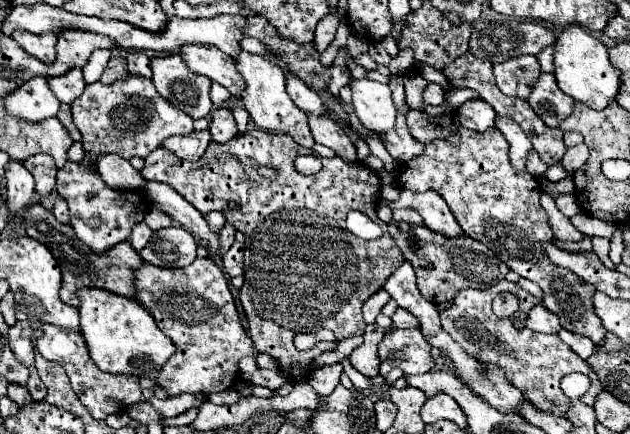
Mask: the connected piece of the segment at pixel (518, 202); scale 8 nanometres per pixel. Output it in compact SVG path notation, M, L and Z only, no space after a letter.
M460 128L458 136L434 140L426 146L422 158L412 158L406 166L398 164L400 186L422 192L436 190L448 202L452 214L464 234L484 242L510 270L536 282L544 292L544 306L558 314L562 328L588 336L594 344L602 344L606 328L594 314L594 286L578 278L574 272L556 266L544 252L546 244L560 244L548 222L548 214L540 206L542 186L532 174L520 174L510 166L508 142L498 128L474 132Z

